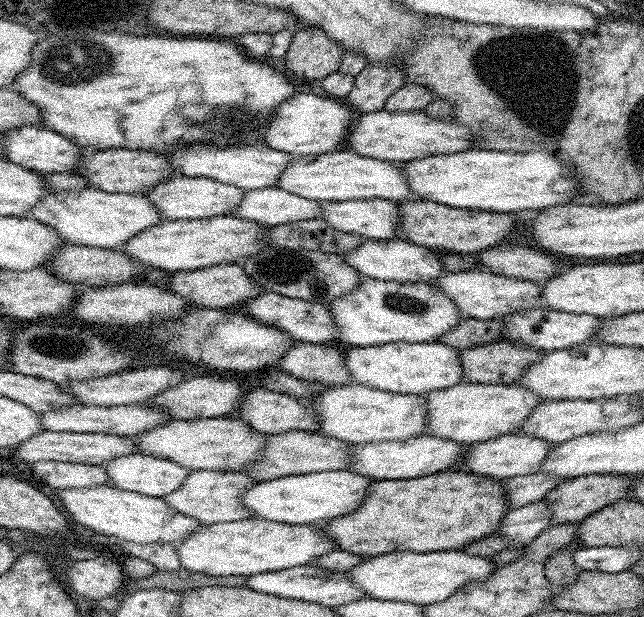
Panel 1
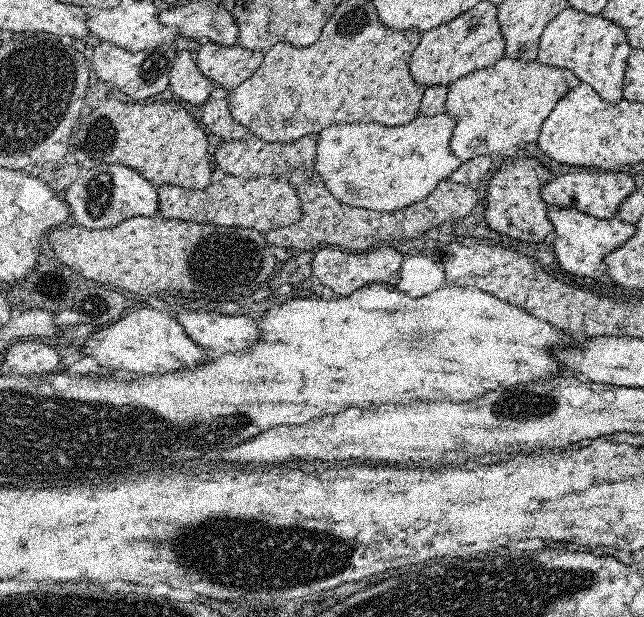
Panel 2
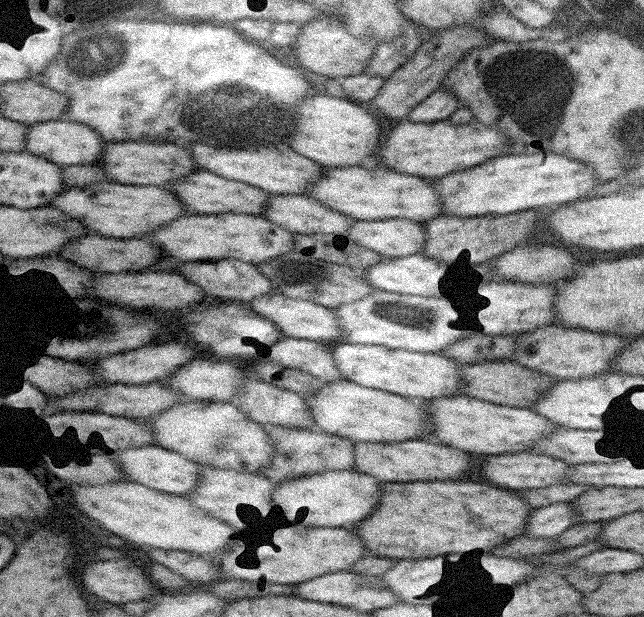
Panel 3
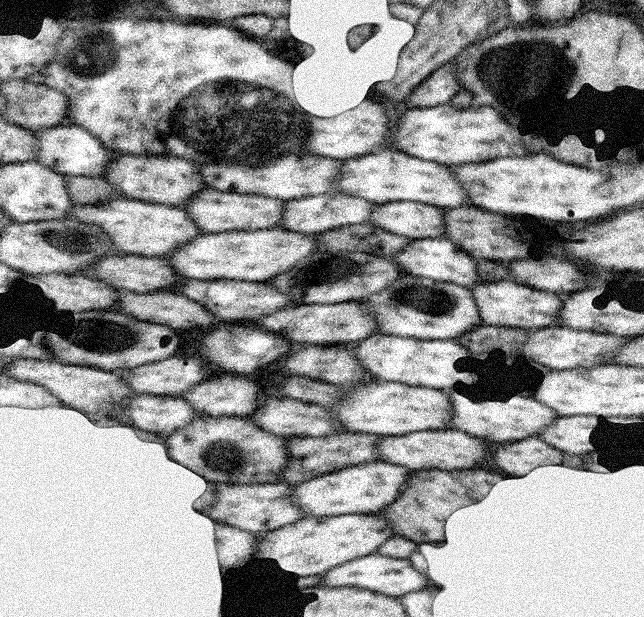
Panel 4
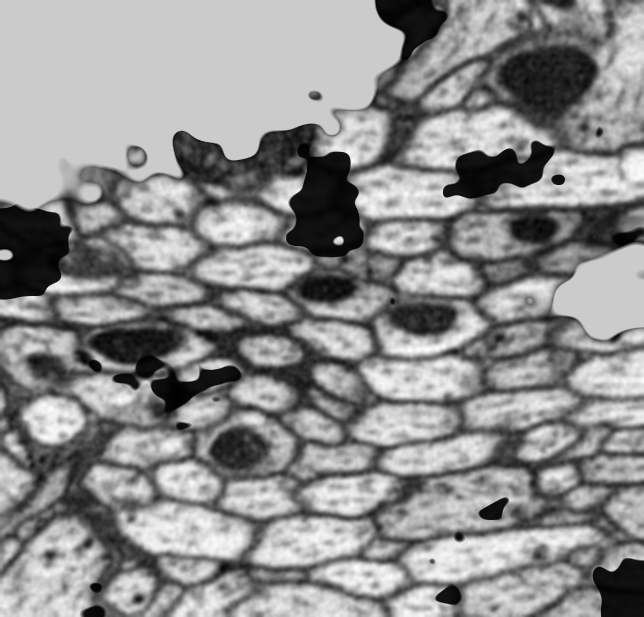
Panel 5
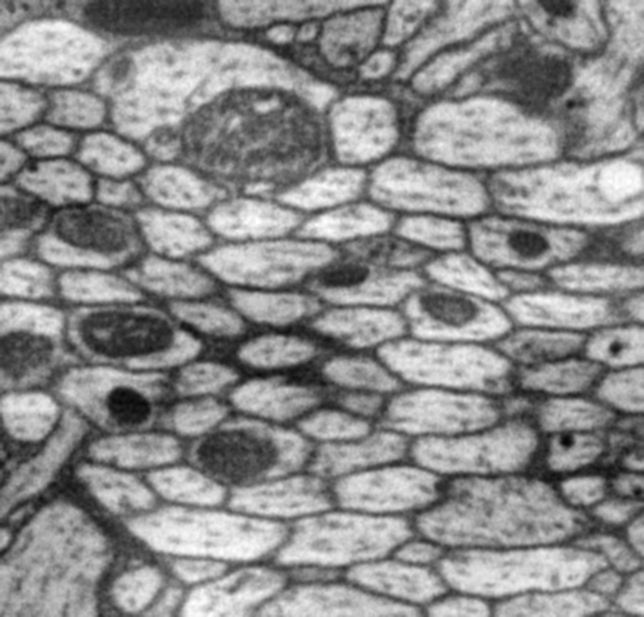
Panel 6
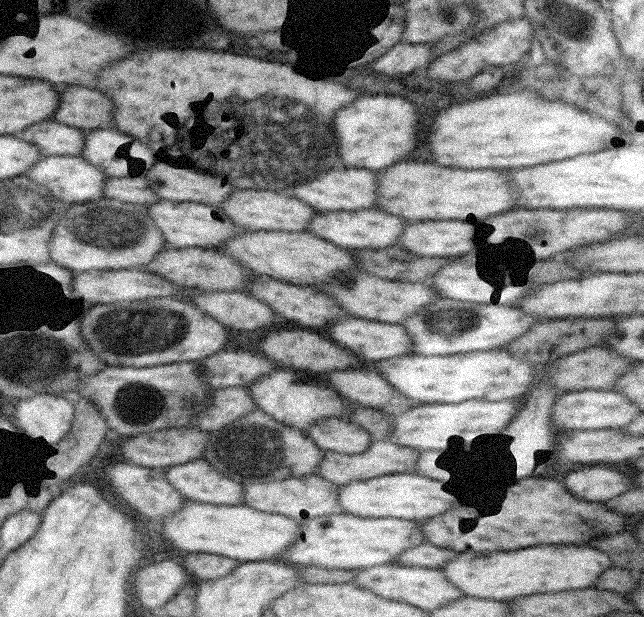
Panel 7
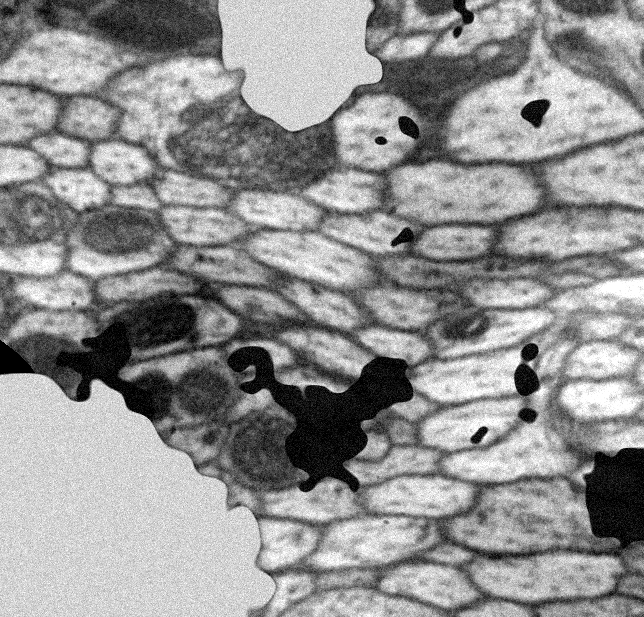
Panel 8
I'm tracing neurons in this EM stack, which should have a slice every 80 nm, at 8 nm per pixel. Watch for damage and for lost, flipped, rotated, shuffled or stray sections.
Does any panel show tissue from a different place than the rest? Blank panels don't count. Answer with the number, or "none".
2

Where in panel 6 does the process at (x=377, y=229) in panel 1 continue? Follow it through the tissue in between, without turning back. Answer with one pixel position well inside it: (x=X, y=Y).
(x=437, y=233)

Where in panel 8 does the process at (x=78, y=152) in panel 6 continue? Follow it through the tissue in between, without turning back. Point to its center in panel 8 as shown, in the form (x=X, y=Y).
(x=121, y=164)

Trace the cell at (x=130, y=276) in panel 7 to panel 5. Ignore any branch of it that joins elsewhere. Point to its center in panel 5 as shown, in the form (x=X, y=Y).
(x=89, y=311)

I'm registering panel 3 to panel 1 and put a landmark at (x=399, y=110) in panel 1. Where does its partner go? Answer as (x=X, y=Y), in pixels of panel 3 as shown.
(x=421, y=123)

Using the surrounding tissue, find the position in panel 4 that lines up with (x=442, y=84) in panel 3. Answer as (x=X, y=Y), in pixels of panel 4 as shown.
(x=433, y=72)

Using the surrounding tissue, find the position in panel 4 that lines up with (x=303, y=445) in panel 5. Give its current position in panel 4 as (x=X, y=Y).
(x=307, y=445)

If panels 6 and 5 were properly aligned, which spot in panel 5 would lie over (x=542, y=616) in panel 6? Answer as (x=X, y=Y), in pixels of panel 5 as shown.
(x=529, y=595)

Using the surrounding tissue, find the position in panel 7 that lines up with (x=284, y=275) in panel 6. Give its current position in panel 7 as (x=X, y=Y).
(x=284, y=266)

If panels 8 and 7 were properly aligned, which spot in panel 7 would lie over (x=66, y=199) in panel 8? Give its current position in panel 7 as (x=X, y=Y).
(x=68, y=190)

